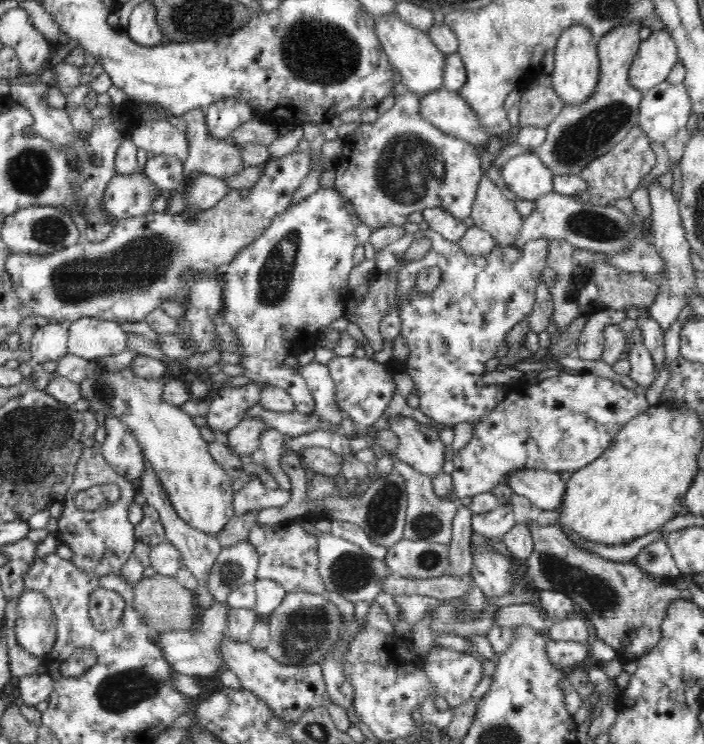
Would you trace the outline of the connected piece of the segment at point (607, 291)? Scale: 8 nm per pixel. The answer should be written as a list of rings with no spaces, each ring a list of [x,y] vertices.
[[[549,240],[546,264],[556,272],[554,286],[549,289],[554,305],[551,320],[556,323],[557,332],[564,332],[578,316],[591,316],[605,309],[649,308],[658,294],[658,285],[648,275],[616,269],[608,263],[606,253],[578,248],[567,240]]]

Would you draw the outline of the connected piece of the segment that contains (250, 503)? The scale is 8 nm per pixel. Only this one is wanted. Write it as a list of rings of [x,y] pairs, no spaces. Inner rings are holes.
[[[258,475],[236,490],[233,498],[233,509],[236,515],[270,507],[280,507],[286,504],[294,492],[281,488],[269,489],[264,486]]]

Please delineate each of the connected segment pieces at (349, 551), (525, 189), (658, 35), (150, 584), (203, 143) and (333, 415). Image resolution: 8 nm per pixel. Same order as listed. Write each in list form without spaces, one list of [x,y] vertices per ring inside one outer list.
[[[317,533],[318,544],[318,573],[324,582],[323,597],[329,598],[330,592],[337,592],[343,599],[356,602],[374,602],[381,593],[381,581],[393,574],[384,561],[370,558],[360,547],[348,539],[342,539],[330,533]]]
[[[535,153],[518,154],[510,158],[500,170],[500,174],[508,188],[524,200],[535,201],[539,196],[552,192],[554,173]]]
[[[666,30],[652,31],[650,36],[639,44],[637,55],[630,66],[628,83],[638,90],[649,91],[656,84],[662,84],[668,79],[678,61],[677,46],[672,35]]]
[[[155,574],[134,584],[134,609],[143,617],[146,624],[161,633],[173,630],[189,630],[194,624],[197,599],[195,594],[186,590],[175,576]]]
[[[194,108],[181,116],[180,121],[190,143],[190,154],[182,166],[185,178],[198,170],[223,180],[244,170],[240,150],[209,134],[204,109]]]
[[[313,361],[310,365],[300,368],[300,376],[304,377],[308,389],[314,396],[313,412],[322,421],[338,424],[343,415],[341,409],[336,405],[335,384],[328,366]]]

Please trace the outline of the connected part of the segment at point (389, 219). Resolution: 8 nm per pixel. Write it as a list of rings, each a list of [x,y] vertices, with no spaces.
[[[415,91],[395,95],[394,106],[376,122],[360,123],[352,134],[341,139],[342,155],[336,159],[335,189],[345,196],[362,224],[376,230],[386,226],[403,226],[412,212],[426,208],[444,208],[464,221],[472,214],[472,206],[482,171],[482,150],[462,138],[445,134],[421,116],[421,95]]]

